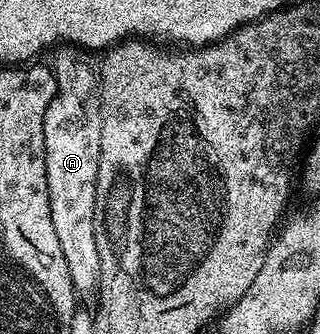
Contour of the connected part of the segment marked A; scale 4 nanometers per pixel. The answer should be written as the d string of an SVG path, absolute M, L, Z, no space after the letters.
M60 47L55 53L50 68L56 76L56 94L44 116L44 162L50 219L54 219L58 247L62 247L62 255L66 255L66 267L77 294L95 294L100 284L98 247L94 243L100 154L100 114L96 98L98 73L79 57L81 54L75 48Z

